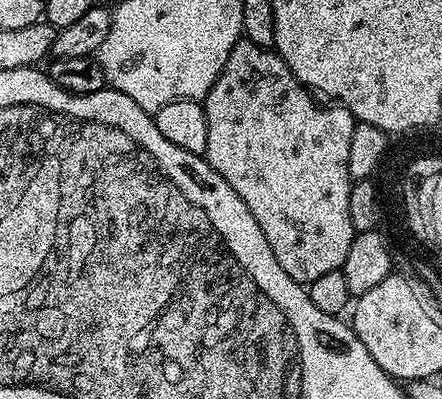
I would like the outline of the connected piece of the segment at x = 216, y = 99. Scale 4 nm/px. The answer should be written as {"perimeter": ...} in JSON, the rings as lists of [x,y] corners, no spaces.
{"perimeter":[[[242,39],[235,43],[235,47],[231,47],[231,55],[227,55],[227,63],[223,67],[219,79],[215,79],[211,91],[205,96],[203,102],[207,119],[207,147],[203,154],[205,160],[209,162],[209,166],[213,170],[219,175],[223,175],[223,179],[227,179],[231,191],[235,191],[235,195],[239,195],[239,199],[243,199],[243,203],[247,203],[247,211],[251,211],[251,215],[255,215],[255,223],[259,223],[267,243],[271,243],[271,251],[275,251],[275,259],[279,259],[279,267],[283,267],[283,271],[287,271],[287,275],[291,275],[291,279],[302,283],[319,279],[319,275],[327,275],[327,271],[340,269],[341,264],[347,259],[347,251],[351,251],[351,243],[355,236],[351,223],[351,191],[354,182],[350,178],[347,167],[347,155],[351,155],[351,131],[355,118],[348,109],[340,104],[333,103],[330,104],[330,109],[324,109],[323,106],[313,102],[313,97],[314,94],[301,85],[299,79],[295,79],[295,75],[287,67],[287,63],[276,51],[264,49]]]}

